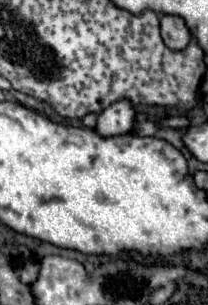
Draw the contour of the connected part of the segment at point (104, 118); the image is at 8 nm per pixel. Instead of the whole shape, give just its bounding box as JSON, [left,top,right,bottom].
[94,101,134,137]

